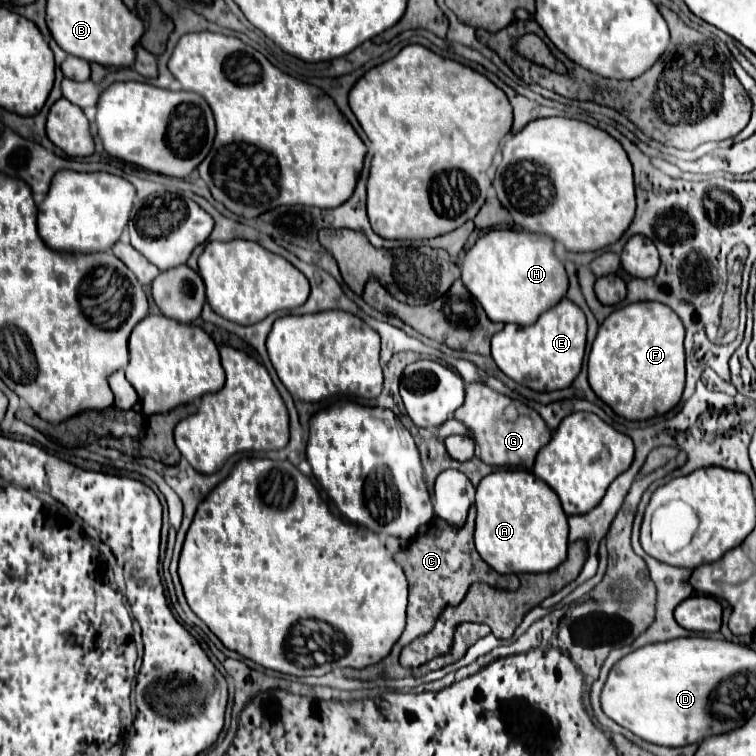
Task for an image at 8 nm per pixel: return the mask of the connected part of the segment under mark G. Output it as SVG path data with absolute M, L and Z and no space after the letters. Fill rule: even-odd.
M483 382L465 384L465 390L467 390L465 404L459 410L455 410L453 418L463 422L469 428L469 432L475 440L475 446L477 446L477 456L489 466L533 468L537 452L551 440L551 432L549 432L547 424L543 422L543 418L535 410L507 398L505 394L499 394L497 390L489 388ZM511 404L517 408L515 420L509 420L505 414L507 406L511 406Z

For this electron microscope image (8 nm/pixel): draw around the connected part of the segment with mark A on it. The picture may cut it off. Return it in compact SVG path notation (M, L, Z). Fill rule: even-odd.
M491 472L477 486L475 506L475 548L499 574L549 572L567 556L567 516L555 492L531 472Z

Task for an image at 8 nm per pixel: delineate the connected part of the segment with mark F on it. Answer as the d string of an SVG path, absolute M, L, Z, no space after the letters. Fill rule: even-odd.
M635 302L615 310L599 326L589 352L589 384L593 392L627 420L647 420L669 412L685 386L685 328L681 320L659 302Z

